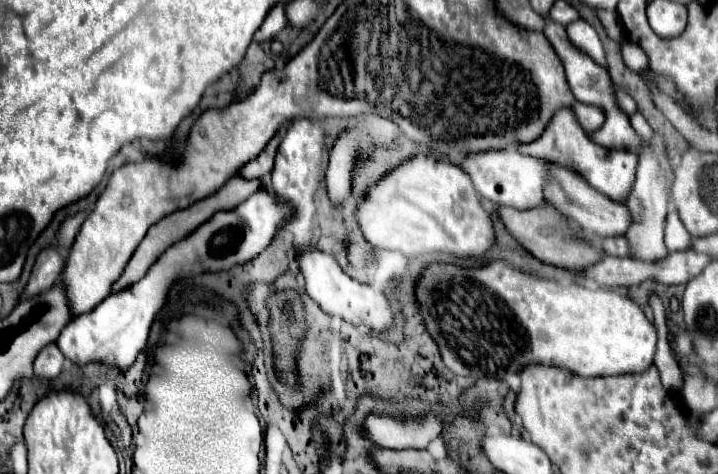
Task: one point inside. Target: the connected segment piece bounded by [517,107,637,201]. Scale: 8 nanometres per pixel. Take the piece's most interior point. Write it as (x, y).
(611, 171)

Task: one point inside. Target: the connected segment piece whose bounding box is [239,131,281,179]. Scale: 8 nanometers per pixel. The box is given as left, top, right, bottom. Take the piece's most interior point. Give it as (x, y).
(262, 165)

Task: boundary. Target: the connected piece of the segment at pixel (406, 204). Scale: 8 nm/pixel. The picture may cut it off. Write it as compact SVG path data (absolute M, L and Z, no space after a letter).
M415 155L413 159L399 163L395 169L385 173L375 185L371 185L367 189L365 199L359 201L355 219L371 247L385 251L401 251L405 255L441 251L457 259L479 257L493 245L495 239L491 219L483 211L469 175L465 175L465 171L453 163L437 161L427 155Z

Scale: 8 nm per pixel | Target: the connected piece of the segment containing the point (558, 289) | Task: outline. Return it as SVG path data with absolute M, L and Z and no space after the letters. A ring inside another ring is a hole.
M491 259L477 269L429 263L415 281L415 299L425 327L439 347L445 367L455 375L473 379L503 379L505 373L519 373L529 365L561 367L585 377L641 373L653 365L657 349L655 325L647 321L643 311L629 297L609 289L585 289L577 283L541 279L503 259Z

